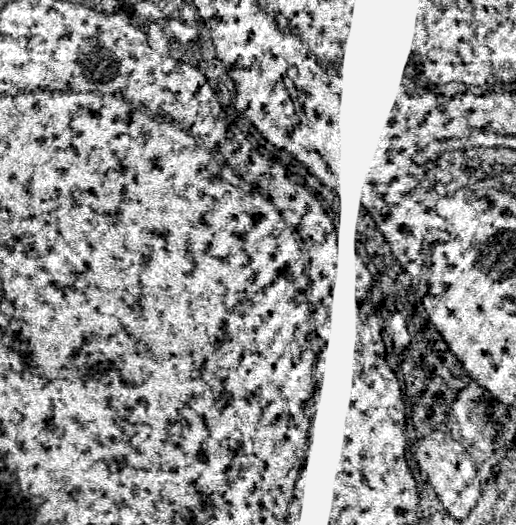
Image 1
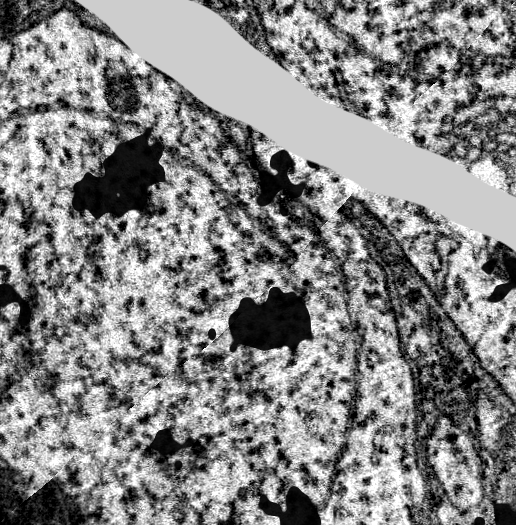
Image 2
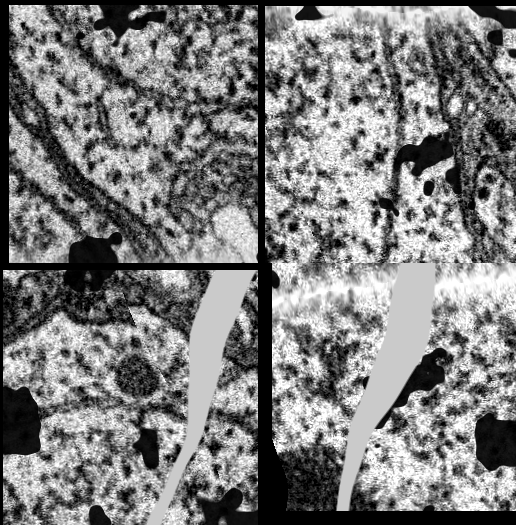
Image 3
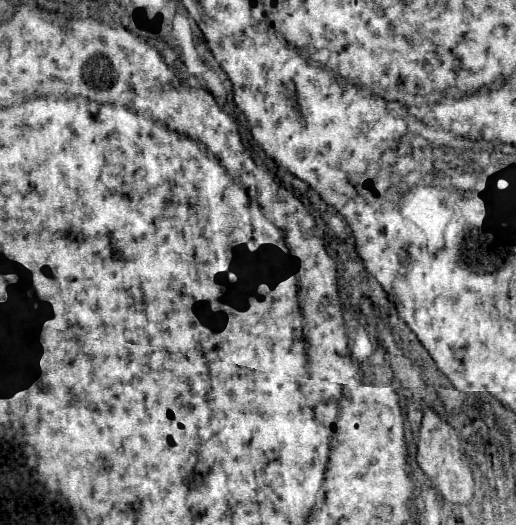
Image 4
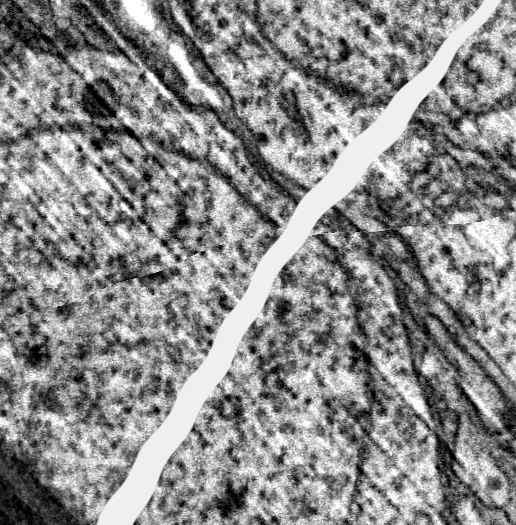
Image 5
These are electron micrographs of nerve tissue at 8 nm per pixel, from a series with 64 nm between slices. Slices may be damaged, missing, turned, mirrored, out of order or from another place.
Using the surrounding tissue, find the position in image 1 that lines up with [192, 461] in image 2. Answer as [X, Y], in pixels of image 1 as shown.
[157, 465]

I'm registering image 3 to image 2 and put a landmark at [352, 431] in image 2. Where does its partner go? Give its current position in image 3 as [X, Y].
[398, 196]

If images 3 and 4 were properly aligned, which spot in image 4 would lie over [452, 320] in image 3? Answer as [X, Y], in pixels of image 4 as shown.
[86, 288]

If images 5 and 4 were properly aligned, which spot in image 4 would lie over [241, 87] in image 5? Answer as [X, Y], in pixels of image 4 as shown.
[242, 73]

